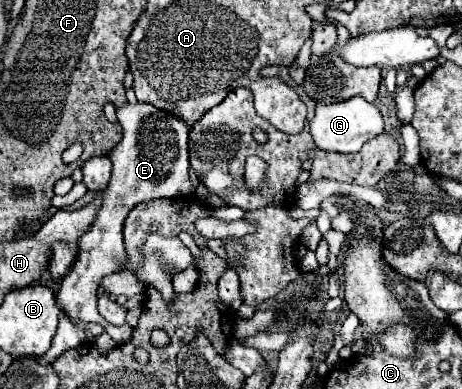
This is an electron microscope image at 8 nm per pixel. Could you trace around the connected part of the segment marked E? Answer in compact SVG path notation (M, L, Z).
M127 103L125 107L117 109L117 121L123 127L123 141L109 153L109 159L113 163L111 181L105 189L103 203L95 221L91 223L91 229L87 229L87 233L83 233L83 237L79 239L77 261L73 269L65 275L55 295L55 301L71 321L100 323L121 344L131 339L133 328L128 323L115 326L103 321L97 311L97 289L105 275L119 273L127 263L127 253L123 245L125 217L137 203L187 195L193 193L195 187L189 181L189 129L181 119L147 103Z

